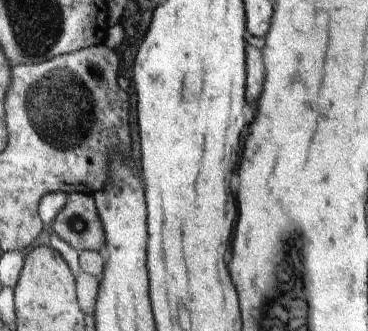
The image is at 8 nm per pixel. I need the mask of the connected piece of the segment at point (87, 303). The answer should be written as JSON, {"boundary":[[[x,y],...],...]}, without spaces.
{"boundary":[[[46,226],[44,228],[44,232],[38,236],[40,240],[36,240],[36,242],[40,242],[40,244],[46,244],[48,248],[52,248],[52,250],[56,250],[60,256],[62,256],[62,260],[68,264],[68,266],[76,266],[74,270],[74,284],[76,284],[76,302],[78,302],[78,308],[80,308],[80,312],[92,312],[92,308],[94,308],[94,296],[98,294],[98,282],[92,278],[92,276],[88,276],[88,274],[84,274],[80,268],[78,268],[78,262],[76,262],[76,254],[78,252],[74,252],[68,244],[64,244],[56,234],[52,234],[52,230]]]}

